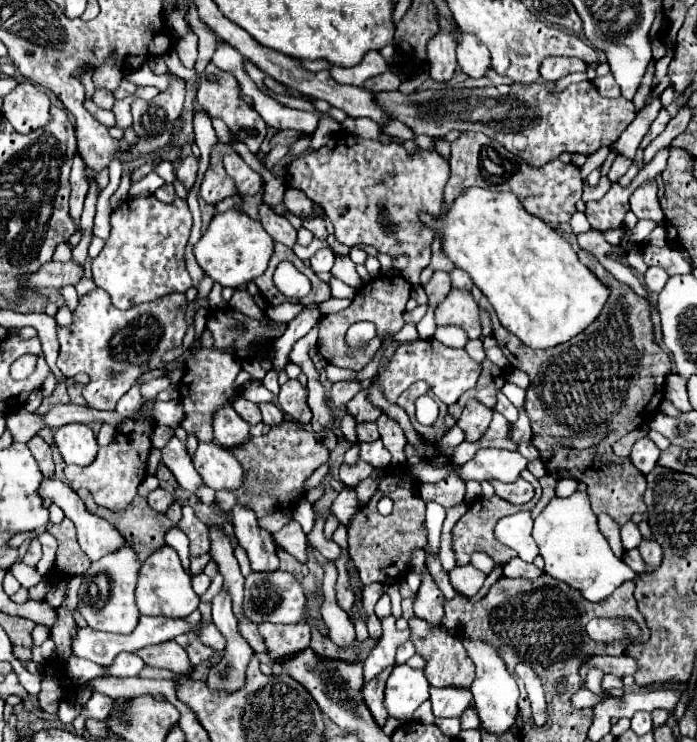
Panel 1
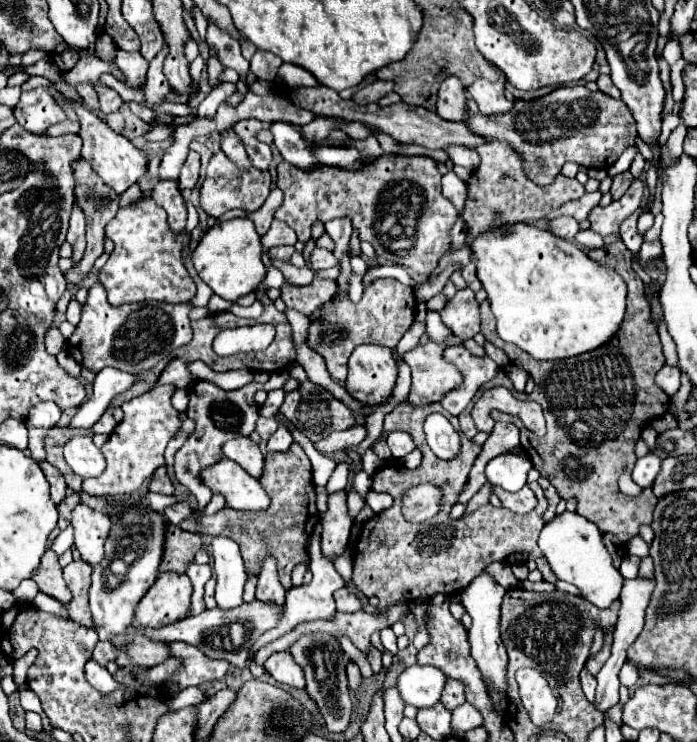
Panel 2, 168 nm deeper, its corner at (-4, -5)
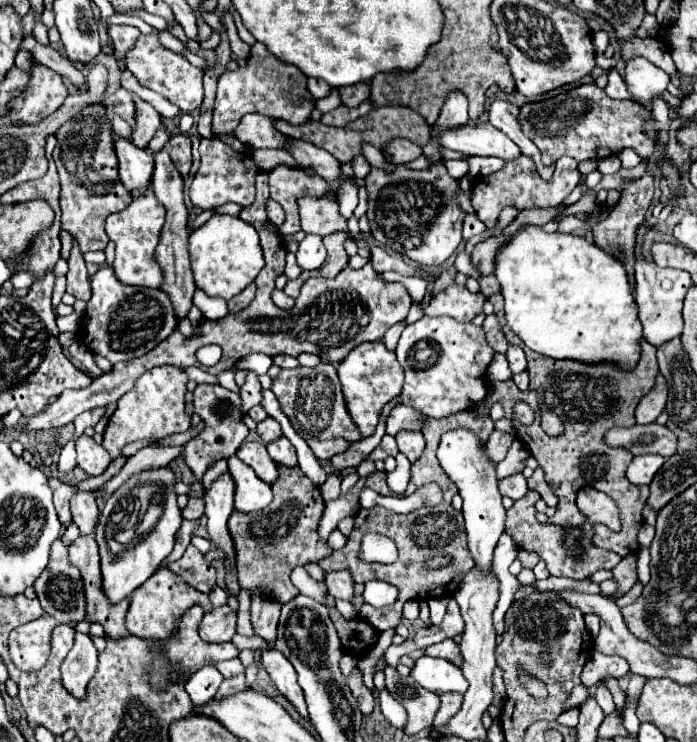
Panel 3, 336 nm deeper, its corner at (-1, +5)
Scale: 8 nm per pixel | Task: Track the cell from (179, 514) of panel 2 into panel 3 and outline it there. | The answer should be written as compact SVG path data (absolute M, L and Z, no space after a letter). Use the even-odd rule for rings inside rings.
M190 497L188 507L182 511L182 515L184 515L184 519L200 519L204 515L204 499Z

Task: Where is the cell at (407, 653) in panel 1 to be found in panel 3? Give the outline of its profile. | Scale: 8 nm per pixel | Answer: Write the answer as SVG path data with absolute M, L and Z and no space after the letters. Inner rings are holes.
M436 597L436 599L430 599L428 601L428 607L430 607L430 619L434 625L440 625L444 613L446 613L446 605L448 605L448 597Z

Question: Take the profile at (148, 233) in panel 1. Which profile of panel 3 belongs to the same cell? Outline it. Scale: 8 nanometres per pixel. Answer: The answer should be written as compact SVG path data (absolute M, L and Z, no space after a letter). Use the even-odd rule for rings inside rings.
M142 195L134 199L130 207L106 219L106 235L116 245L114 271L122 283L144 285L144 287L154 287L154 289L160 287L162 269L154 261L154 249L160 241L160 229L164 225L164 215L166 211L162 209L162 203L154 195Z

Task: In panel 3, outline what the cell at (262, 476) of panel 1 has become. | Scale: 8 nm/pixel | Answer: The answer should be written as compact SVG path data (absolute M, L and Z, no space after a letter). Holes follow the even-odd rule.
M300 469L278 471L280 477L272 485L272 505L256 515L234 511L228 519L228 531L234 541L240 587L248 589L252 595L260 591L284 605L300 593L290 583L292 569L298 565L320 561L322 557L328 557L332 549L328 547L328 541L318 535L318 523L324 513L324 499L320 495L320 489Z

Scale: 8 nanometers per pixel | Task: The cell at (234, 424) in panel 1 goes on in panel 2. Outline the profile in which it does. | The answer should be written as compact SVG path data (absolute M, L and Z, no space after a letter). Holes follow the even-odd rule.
M239 435L223 445L223 455L239 463L249 475L259 477L263 471L263 453L257 443L251 441L247 435Z

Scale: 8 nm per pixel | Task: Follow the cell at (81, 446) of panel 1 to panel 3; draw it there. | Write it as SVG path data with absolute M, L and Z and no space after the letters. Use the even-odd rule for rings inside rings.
M82 435L78 441L76 441L76 451L78 451L78 465L90 475L90 477L96 477L96 475L102 475L112 457L108 455L108 451L98 445L92 437L88 435Z

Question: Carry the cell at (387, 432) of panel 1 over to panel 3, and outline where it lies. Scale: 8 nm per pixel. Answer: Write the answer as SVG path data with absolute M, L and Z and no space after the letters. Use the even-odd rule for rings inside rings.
M402 431L402 433L398 433L396 441L398 441L398 447L400 447L400 453L404 453L410 463L414 463L422 455L422 451L426 447L426 441L424 441L422 433Z

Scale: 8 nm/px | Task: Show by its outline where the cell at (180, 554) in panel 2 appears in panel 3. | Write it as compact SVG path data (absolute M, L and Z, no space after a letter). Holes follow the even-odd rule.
M192 545L186 549L182 559L170 563L168 567L176 575L180 575L184 581L188 581L188 585L192 585L194 589L198 589L202 593L210 593L214 589L214 585L216 585L216 569Z

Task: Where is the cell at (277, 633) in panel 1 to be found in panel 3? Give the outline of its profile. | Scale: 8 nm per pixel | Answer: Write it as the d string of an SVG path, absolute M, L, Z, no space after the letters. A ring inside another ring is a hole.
M266 649L262 653L262 665L268 671L276 689L294 705L294 709L300 713L300 717L308 721L304 693L296 681L296 673L294 673L294 667L290 665L290 661L276 649Z

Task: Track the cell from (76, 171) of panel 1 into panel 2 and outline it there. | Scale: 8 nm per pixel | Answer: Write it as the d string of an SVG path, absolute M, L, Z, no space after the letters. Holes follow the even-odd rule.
M73 205L67 241L73 245L73 261L79 263L85 251L85 213L77 205Z

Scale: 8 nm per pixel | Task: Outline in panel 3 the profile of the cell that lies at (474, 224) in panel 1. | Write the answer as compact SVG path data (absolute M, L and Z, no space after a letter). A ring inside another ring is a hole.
M526 225L522 227L520 233L512 235L512 239L508 241L508 245L504 245L504 249L500 249L500 253L496 255L496 271L494 271L496 279L502 285L502 295L504 295L504 303L506 303L506 321L510 325L510 329L536 353L552 357L552 359L574 359L580 363L614 363L618 369L634 369L638 365L640 359L640 339L642 339L642 325L638 321L636 315L636 301L634 301L634 287L628 281L628 271L624 269L622 261L616 259L614 255L606 253L604 249L596 247L594 243L588 243L584 237L578 235L564 235L564 233L546 233L542 227L538 225Z

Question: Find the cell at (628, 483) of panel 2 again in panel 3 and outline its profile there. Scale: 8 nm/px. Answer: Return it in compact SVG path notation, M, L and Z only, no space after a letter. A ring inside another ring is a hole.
M662 375L656 377L656 385L644 395L636 407L636 423L652 423L664 411L668 399L668 386Z

